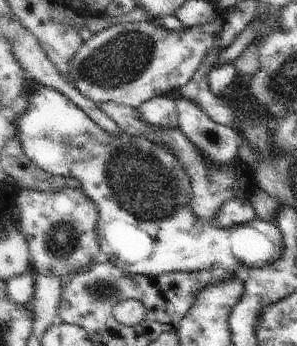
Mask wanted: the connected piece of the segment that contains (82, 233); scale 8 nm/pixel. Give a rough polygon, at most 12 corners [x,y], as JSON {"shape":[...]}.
{"shape":[[79,189],[17,196],[34,272],[67,280],[99,251]]}

